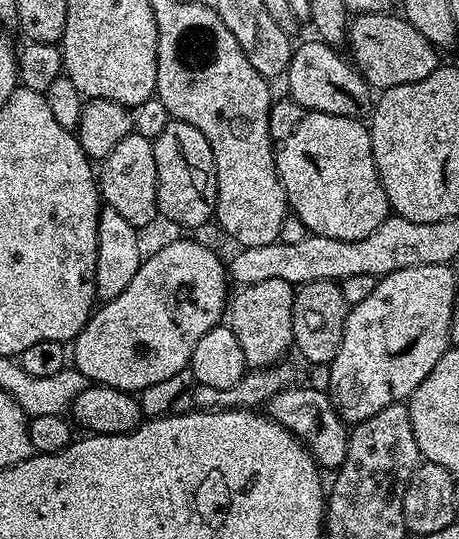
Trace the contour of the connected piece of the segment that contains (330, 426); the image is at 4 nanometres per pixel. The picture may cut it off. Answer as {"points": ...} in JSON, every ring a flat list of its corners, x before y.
{"points":[[293,387,278,391,270,402,270,416,312,452,312,457,324,471,335,471,343,465,348,450,349,426,338,415,327,393,307,387]]}

